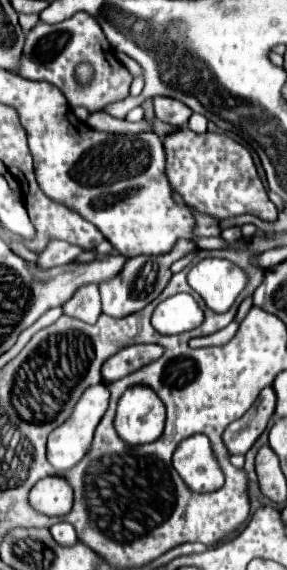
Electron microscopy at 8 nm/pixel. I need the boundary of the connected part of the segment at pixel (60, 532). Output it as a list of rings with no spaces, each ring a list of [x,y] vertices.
[[[55,523],[51,529],[51,535],[53,539],[59,543],[59,545],[75,545],[77,543],[77,535],[75,535],[75,529],[69,525],[69,523]]]

